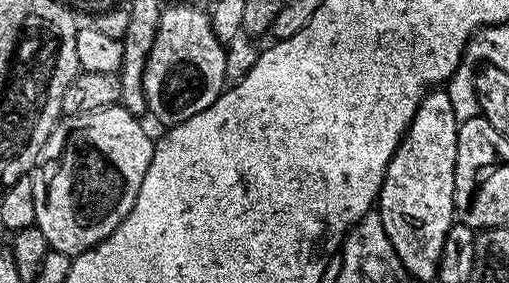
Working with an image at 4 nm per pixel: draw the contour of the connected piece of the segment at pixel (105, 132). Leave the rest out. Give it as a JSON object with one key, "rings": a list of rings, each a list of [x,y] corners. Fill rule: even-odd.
{"rings":[[[124,105],[86,112],[82,116],[61,117],[50,132],[40,157],[31,171],[34,180],[34,216],[36,227],[46,236],[49,247],[73,256],[94,248],[106,240],[122,224],[124,217],[134,208],[138,190],[152,163],[154,138],[144,131],[141,119],[131,114]]]}

